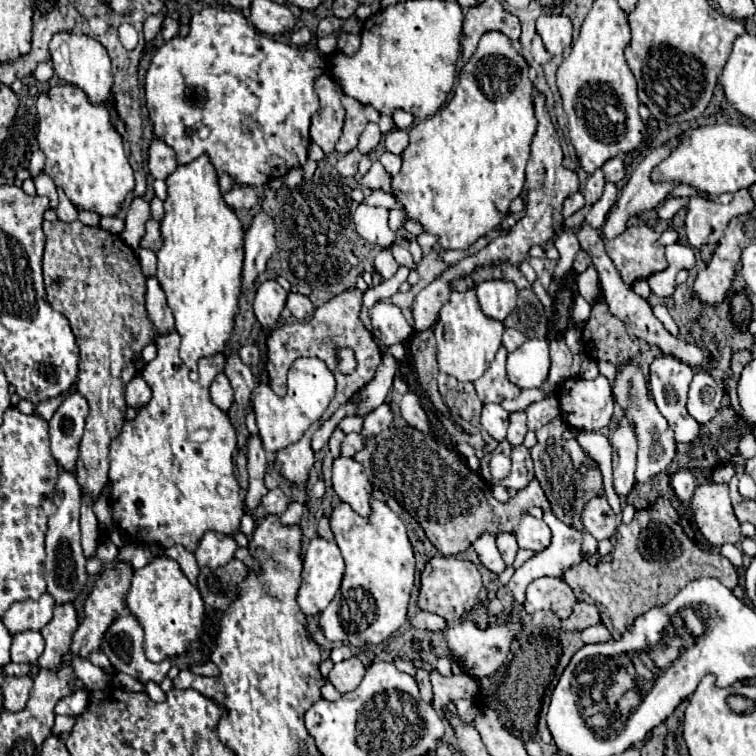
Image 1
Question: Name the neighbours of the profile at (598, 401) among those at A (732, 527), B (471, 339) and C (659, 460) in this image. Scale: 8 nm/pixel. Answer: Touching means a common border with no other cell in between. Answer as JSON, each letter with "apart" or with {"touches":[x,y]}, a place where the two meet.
{"A":"apart","B":"apart","C":{"touches":[612,393]}}

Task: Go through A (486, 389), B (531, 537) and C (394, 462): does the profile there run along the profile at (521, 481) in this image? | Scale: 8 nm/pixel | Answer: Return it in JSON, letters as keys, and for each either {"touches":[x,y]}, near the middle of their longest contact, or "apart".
{"A":"apart","B":"apart","C":{"touches":[523,487]}}

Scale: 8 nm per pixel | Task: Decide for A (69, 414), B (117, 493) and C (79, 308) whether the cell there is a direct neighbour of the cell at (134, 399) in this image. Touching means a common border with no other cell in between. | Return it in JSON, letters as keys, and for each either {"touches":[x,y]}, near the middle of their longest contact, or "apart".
{"A":"apart","B":{"touches":[150,389]},"C":{"touches":[124,391]}}

